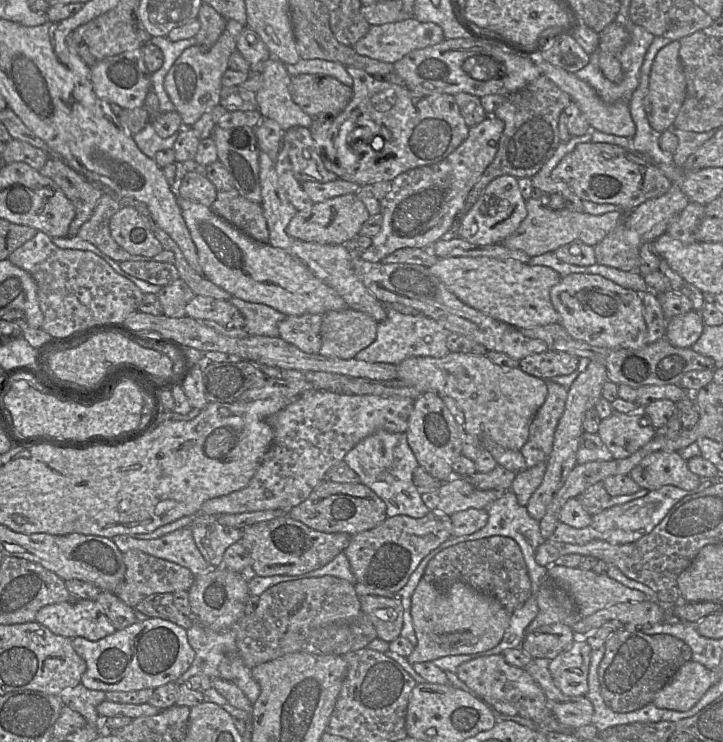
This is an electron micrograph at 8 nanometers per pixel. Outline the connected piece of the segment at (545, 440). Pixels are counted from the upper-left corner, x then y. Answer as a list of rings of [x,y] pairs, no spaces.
[[[547,381],[547,388],[547,398],[530,425],[528,441],[549,457],[557,425],[565,410],[568,389],[552,381]]]

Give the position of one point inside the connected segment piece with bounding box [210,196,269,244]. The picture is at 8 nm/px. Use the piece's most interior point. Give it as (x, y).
(247, 216)

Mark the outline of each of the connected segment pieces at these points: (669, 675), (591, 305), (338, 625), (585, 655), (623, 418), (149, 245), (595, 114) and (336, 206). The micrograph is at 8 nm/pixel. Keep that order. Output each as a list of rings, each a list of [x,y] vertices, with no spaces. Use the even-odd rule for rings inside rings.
[[[615,629],[607,639],[598,668],[600,692],[614,712],[628,713],[652,703],[655,695],[673,678],[679,668],[691,660],[691,648],[669,634],[645,634],[640,630]]]
[[[574,273],[550,289],[560,324],[574,339],[601,348],[641,349],[647,345],[641,294],[596,274]]]
[[[326,575],[281,582],[266,589],[255,610],[235,627],[235,637],[238,654],[252,669],[297,652],[343,656],[367,647],[377,632],[361,608],[355,585]]]
[[[576,638],[572,645],[552,659],[549,671],[556,687],[567,696],[585,696],[588,691],[588,671],[592,649],[584,638]]]
[[[642,410],[630,413],[612,413],[602,419],[598,435],[614,459],[634,454],[655,437],[655,428]]]
[[[122,206],[110,219],[112,238],[132,255],[153,257],[163,250],[148,223],[131,206]]]
[[[539,58],[535,60],[537,61],[541,74],[549,78],[558,88],[570,96],[571,101],[578,106],[592,129],[607,134],[633,138],[636,126],[631,117],[629,102],[627,100],[612,103],[605,102],[589,84],[577,78],[574,73],[557,68]]]
[[[346,194],[314,203],[311,209],[297,212],[289,222],[286,232],[289,236],[304,242],[350,244],[351,246],[369,217],[370,214],[363,202],[355,194]]]

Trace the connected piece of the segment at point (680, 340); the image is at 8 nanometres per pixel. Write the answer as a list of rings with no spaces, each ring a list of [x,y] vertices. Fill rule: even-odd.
[[[691,310],[667,320],[667,340],[675,347],[691,348],[702,334],[704,322],[700,313]]]

